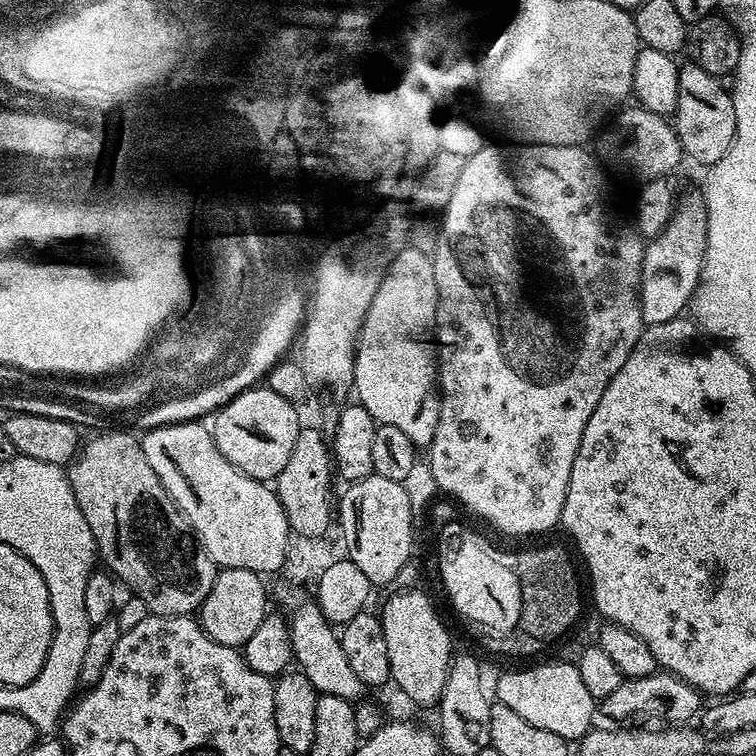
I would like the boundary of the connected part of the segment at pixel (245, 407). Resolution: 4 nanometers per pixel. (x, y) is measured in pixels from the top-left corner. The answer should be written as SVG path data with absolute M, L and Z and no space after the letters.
M266 386L247 388L215 413L210 431L220 453L235 468L255 480L272 482L282 466L286 466L294 442L298 442L302 421L296 412L299 412L297 405L282 398L282 394L274 394L274 390Z

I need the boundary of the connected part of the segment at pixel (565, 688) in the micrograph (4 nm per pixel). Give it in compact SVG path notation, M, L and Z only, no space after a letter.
M575 663L536 664L533 668L520 666L517 672L504 672L496 680L495 699L510 706L520 717L526 718L541 730L550 730L558 738L569 742L579 742L587 732L591 732L598 716L598 701L586 690L582 674L578 674Z

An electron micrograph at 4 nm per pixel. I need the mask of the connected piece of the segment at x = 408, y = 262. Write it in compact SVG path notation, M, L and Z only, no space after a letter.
M406 246L392 260L392 265L384 271L382 282L378 286L378 294L374 294L374 302L370 302L370 310L364 319L364 325L360 331L360 339L356 341L356 369L354 370L354 396L359 404L366 410L370 410L370 414L376 419L377 424L385 424L386 426L398 426L398 430L403 430L406 438L410 438L410 442L416 445L417 449L427 449L434 438L434 430L438 426L438 414L440 413L439 403L424 404L431 398L432 392L438 388L438 356L434 351L434 325L436 322L436 283L434 282L434 266L432 265L431 255L422 250L418 250L414 246Z

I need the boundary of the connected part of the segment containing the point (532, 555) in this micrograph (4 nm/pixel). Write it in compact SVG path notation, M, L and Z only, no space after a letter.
M556 544L528 548L517 554L514 571L520 583L519 631L541 642L566 635L580 616L580 580L567 550Z

